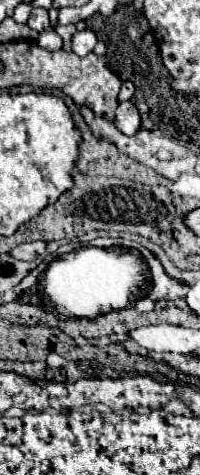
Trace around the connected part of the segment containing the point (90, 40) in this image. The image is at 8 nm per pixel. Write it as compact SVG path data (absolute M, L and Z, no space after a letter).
M91 30L75 32L75 36L73 36L73 52L77 56L87 56L89 52L93 52L95 44L97 44L97 36Z

